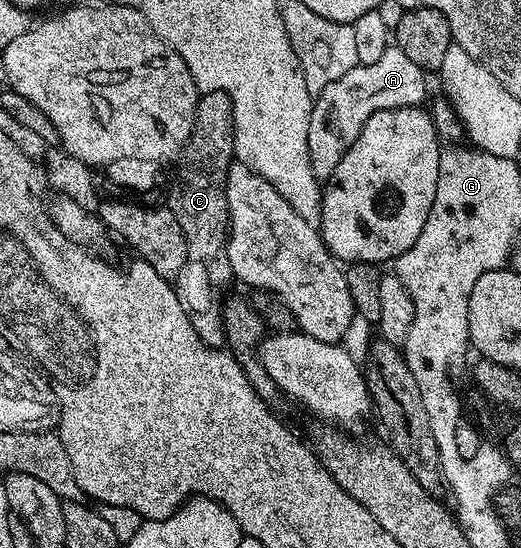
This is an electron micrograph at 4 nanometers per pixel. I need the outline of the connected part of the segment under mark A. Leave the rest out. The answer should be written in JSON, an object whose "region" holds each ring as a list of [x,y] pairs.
{"region":[[[389,45],[374,65],[360,63],[349,69],[345,77],[337,77],[333,85],[325,85],[325,89],[314,96],[309,117],[309,165],[316,179],[330,179],[333,169],[337,169],[341,157],[345,157],[349,145],[357,141],[365,121],[369,121],[373,113],[426,104],[427,79],[428,72],[415,65],[400,47]]]}

